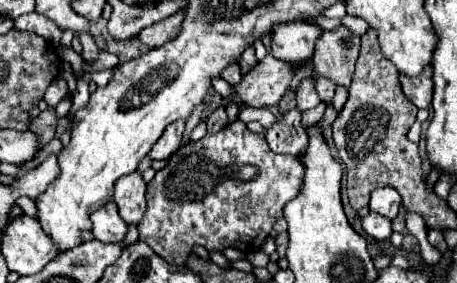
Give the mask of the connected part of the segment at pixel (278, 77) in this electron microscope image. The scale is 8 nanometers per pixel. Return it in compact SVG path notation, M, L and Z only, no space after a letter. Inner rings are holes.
M266 54L258 64L248 72L242 74L240 84L234 84L234 94L230 98L222 98L220 106L226 108L228 104L238 104L240 108L264 108L276 106L288 88L298 88L300 80L312 72L312 62L304 64L302 68L288 68L288 64L276 60L274 56Z

